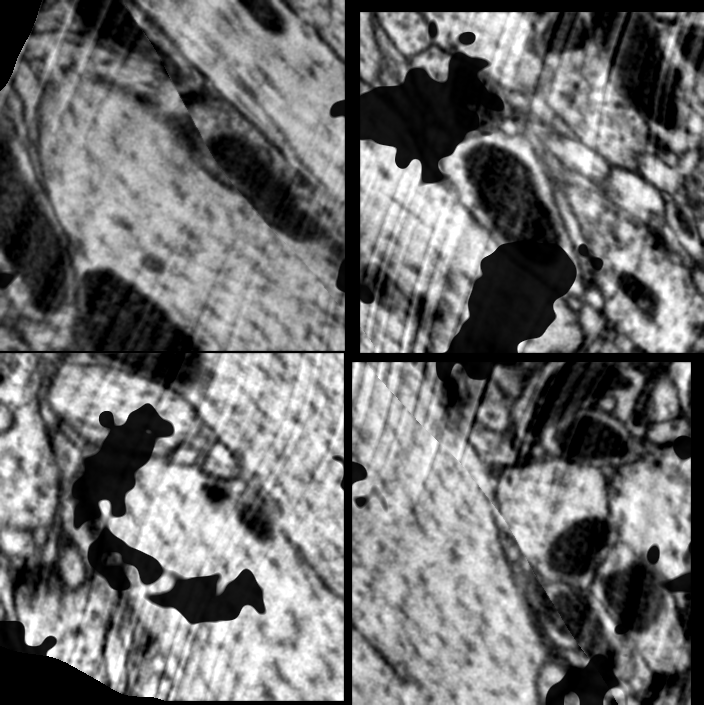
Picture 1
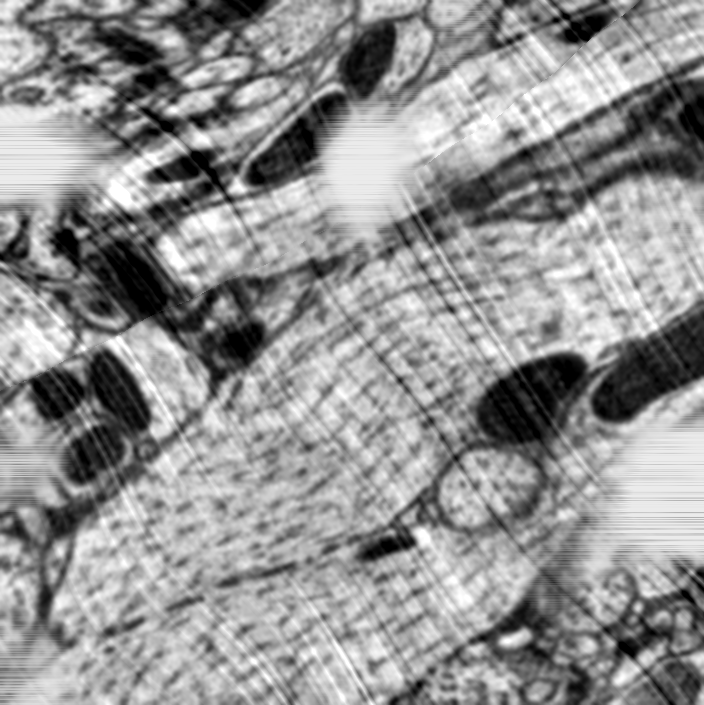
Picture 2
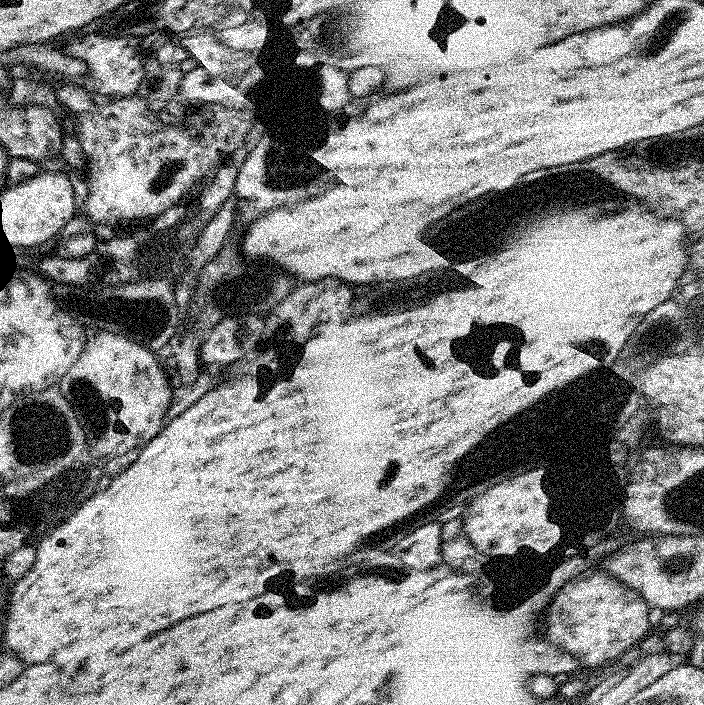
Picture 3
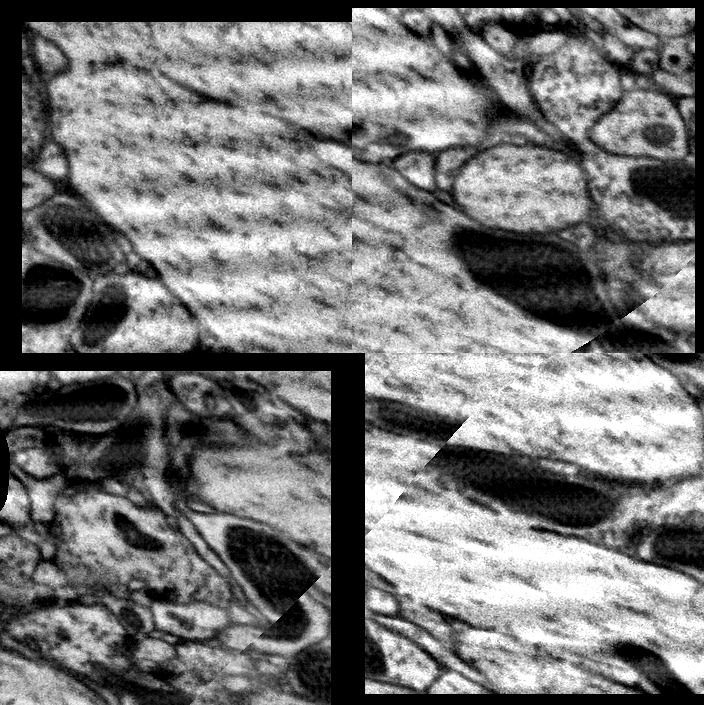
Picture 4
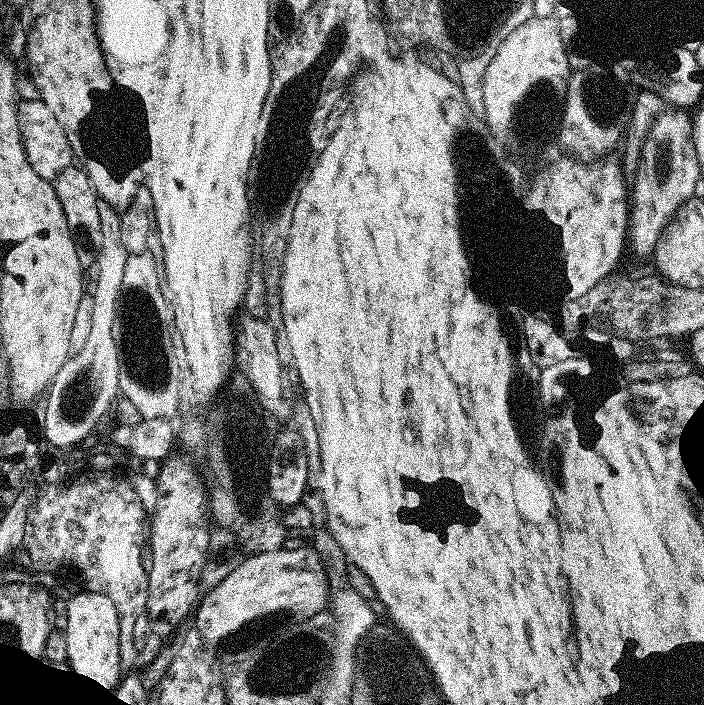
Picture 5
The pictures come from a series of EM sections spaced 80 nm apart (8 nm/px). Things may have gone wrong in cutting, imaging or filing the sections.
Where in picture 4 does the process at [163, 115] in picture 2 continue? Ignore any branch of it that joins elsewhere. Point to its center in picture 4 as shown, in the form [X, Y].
[194, 621]

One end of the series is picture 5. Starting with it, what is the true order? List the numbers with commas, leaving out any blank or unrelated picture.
5, 3, 4, 1, 2

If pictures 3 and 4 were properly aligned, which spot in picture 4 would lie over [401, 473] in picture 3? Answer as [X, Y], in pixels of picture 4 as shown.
[401, 249]

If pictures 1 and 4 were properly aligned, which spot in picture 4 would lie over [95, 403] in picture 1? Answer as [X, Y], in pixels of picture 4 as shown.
[534, 185]

